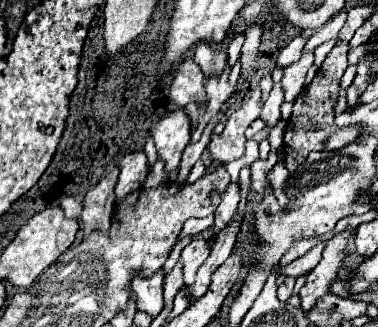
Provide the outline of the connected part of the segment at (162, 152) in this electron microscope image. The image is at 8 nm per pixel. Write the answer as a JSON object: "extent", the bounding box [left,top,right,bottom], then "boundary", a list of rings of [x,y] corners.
{"extent":[151,110,191,172],"boundary":[[[175,110],[153,126],[151,136],[155,140],[159,158],[165,162],[165,170],[173,172],[191,140],[191,120],[183,110]]]}

